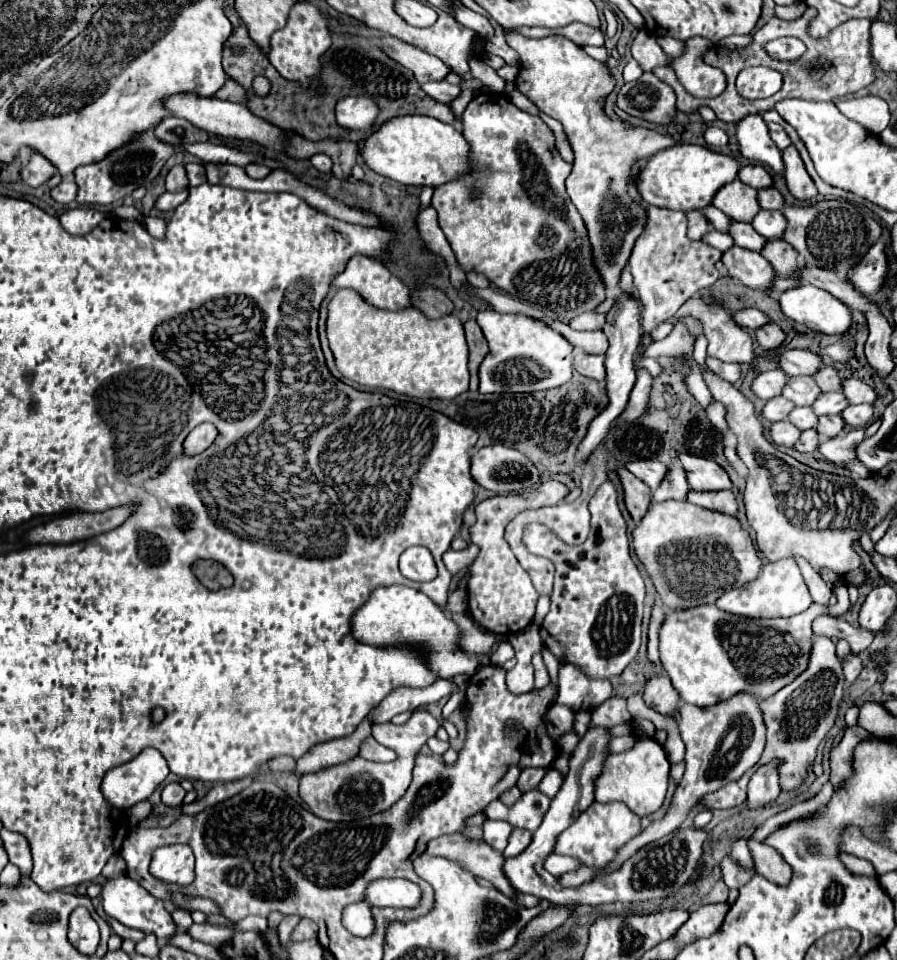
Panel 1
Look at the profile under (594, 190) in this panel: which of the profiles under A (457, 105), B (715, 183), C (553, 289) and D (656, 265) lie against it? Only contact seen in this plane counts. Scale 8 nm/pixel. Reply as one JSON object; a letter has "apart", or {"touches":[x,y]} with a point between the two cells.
{"A":"apart","B":{"touches":[663,150]},"C":{"touches":[584,224]},"D":{"touches":[635,202]}}

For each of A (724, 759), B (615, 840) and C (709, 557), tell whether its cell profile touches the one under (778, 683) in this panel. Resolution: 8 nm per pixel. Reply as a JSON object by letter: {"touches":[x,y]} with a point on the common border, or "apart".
{"A":{"touches":[722,701]},"B":"apart","C":{"touches":[692,608]}}

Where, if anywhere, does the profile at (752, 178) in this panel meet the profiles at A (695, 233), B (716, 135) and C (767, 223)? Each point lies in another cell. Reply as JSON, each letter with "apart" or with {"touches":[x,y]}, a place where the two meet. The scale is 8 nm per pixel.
{"A":"apart","B":"apart","C":"apart"}

